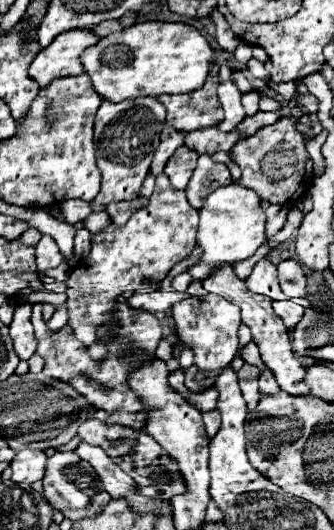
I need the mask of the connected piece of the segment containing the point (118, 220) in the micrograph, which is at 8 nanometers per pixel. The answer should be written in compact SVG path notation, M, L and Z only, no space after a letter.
M139 196L139 198L131 200L131 202L117 202L117 204L113 202L113 204L105 206L105 210L107 210L107 214L113 218L113 222L115 222L117 226L123 226L123 224L125 224L137 210L145 208L147 202L149 202L149 198Z

